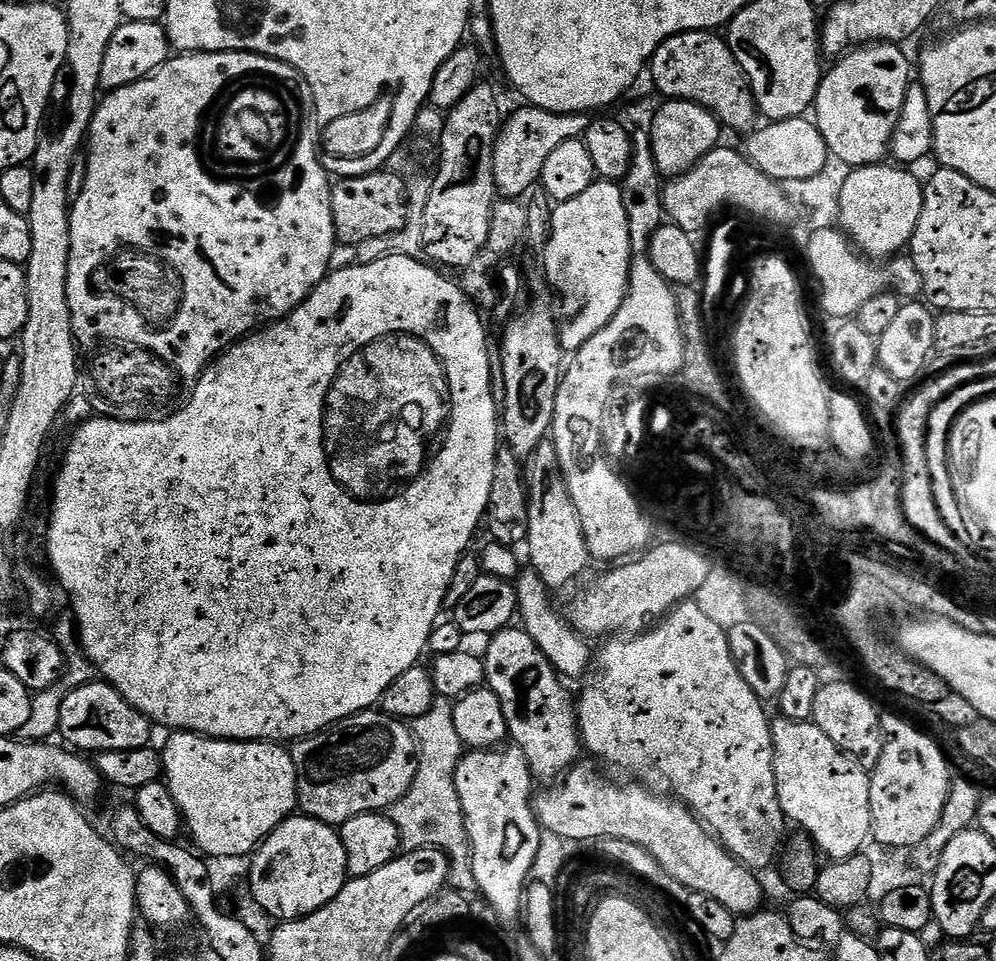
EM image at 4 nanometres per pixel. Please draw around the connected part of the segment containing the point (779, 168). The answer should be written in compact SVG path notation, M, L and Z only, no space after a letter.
M811 119L773 120L763 126L747 133L746 155L755 168L762 170L762 174L766 174L772 180L787 182L814 178L814 174L818 174L818 170L822 170L822 166L828 164L830 153L826 146L826 138L822 138Z

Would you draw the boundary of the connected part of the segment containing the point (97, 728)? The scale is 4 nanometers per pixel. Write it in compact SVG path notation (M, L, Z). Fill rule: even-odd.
M100 678L78 686L62 702L58 736L65 740L61 740L65 745L84 754L147 748L153 743L152 731L152 721L146 719L134 706L130 706L130 702L118 694L113 684Z

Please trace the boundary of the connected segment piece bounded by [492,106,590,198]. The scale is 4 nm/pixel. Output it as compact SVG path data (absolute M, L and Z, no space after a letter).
M523 107L501 123L492 151L496 191L504 198L520 198L523 192L537 187L546 158L550 158L552 151L562 146L562 142L581 139L590 123L589 117L582 112L547 112L541 108Z

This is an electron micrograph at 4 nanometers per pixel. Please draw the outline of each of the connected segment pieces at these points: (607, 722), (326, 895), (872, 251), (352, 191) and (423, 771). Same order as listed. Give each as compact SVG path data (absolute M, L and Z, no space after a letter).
M685 602L676 605L667 616L663 617L655 626L639 633L629 635L627 638L612 638L607 641L604 649L598 652L598 659L594 664L594 671L591 673L592 684L596 688L588 688L584 697L579 697L578 704L582 709L582 740L593 757L599 758L619 776L629 772L629 777L644 778L647 772L656 772L669 784L671 791L679 799L683 800L697 817L706 825L709 832L720 841L722 847L727 850L735 860L753 870L773 867L778 853L786 840L786 817L780 800L776 796L776 775L772 765L772 725L770 716L764 713L765 705L757 697L753 690L746 684L745 678L739 673L738 666L731 656L730 642L726 629L718 625L713 619L708 618L700 609L699 603Z
M293 814L251 853L246 875L252 883L250 896L272 916L273 921L301 920L314 914L342 891L349 879L346 850L339 831L312 816Z
M892 162L868 164L865 168L852 168L846 178L846 186L842 186L840 199L839 227L845 236L865 257L892 258L903 253L911 245L912 235L918 226L918 218L922 214L924 201L924 184L915 176L915 171Z
M365 171L363 176L346 176L332 184L330 210L339 243L357 246L374 238L392 236L406 226L408 192L406 181L398 173Z
M437 696L430 710L411 721L412 736L416 740L416 773L410 790L397 804L392 805L392 821L400 827L401 849L413 852L419 848L438 848L448 855L448 884L457 892L472 894L477 891L470 859L470 841L464 825L462 802L456 789L458 762L465 754L462 738L454 727L453 701Z

